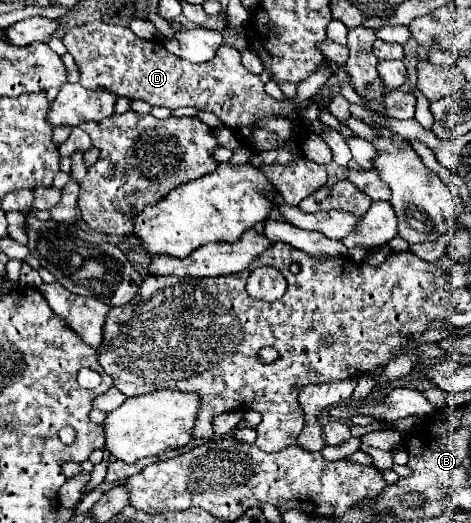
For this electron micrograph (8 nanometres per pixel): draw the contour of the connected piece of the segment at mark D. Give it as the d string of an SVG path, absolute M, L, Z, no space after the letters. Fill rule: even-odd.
M92 21L84 27L70 29L62 37L62 43L80 69L80 85L92 91L104 89L118 97L142 99L150 105L160 105L166 109L196 107L210 111L222 121L224 127L236 131L244 145L256 153L286 145L296 147L300 141L300 113L312 101L294 103L292 99L278 101L270 97L260 77L242 65L240 53L232 45L222 43L214 59L196 65L168 53L160 41L144 41L128 27L104 21Z

